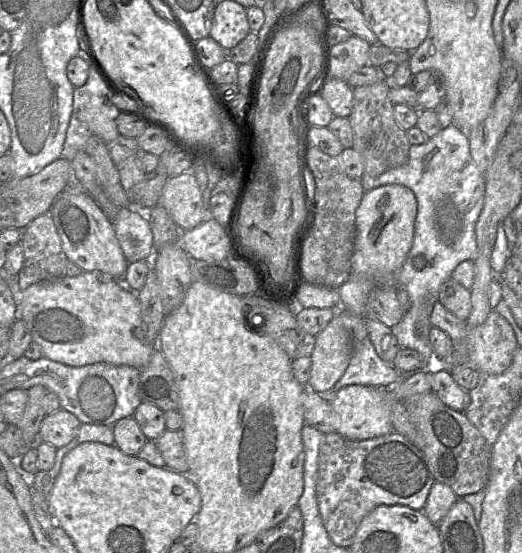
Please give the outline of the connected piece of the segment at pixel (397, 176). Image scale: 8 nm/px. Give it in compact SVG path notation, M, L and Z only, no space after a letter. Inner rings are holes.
M455 124L442 128L423 144L412 144L407 164L392 168L377 177L363 175L365 191L387 184L400 184L410 188L417 200L417 215L411 249L402 266L392 277L362 276L352 272L338 287L340 307L356 316L364 317L369 292L377 284L399 285L407 291L410 309L402 320L391 327L402 348L416 350L422 357L423 370L436 357L430 338L422 339L416 332L416 323L423 318L430 319L433 307L439 301L441 285L449 280L454 269L465 260L475 261L479 255L476 242L476 222L483 209L486 180L470 153L468 133ZM423 256L426 266L418 270L414 259Z

